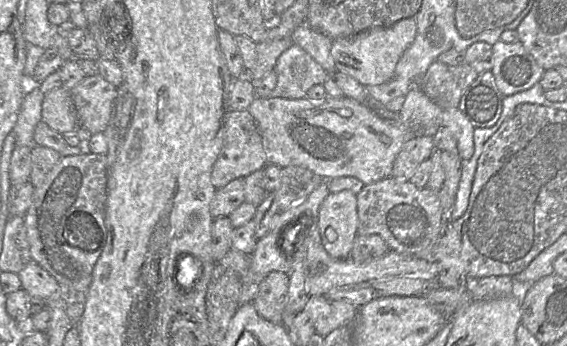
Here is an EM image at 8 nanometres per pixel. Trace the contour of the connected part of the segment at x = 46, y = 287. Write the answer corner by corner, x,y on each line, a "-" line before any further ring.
32,260
18,273
18,276
21,281
21,289
44,301
59,289
56,280

